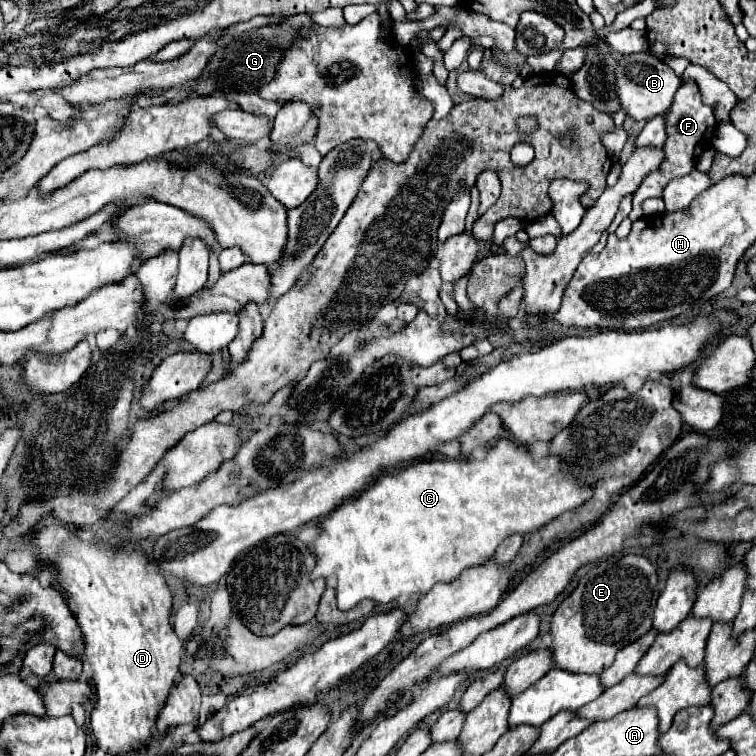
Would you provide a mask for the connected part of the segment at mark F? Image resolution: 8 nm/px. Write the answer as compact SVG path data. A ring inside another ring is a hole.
M686 81L678 93L674 95L674 101L672 101L672 107L668 109L668 113L664 115L666 119L666 143L664 143L664 161L660 163L658 169L654 169L644 181L642 185L638 187L636 193L634 193L632 211L629 218L632 222L637 221L643 217L642 202L647 198L661 198L664 187L672 181L672 179L678 179L678 177L684 177L688 173L692 173L696 169L696 163L698 163L698 157L702 155L702 151L710 145L712 137L714 137L714 131L718 127L718 121L716 121L716 115L714 115L714 107L706 107L702 101L700 101L700 93L698 93L698 85L696 81Z

